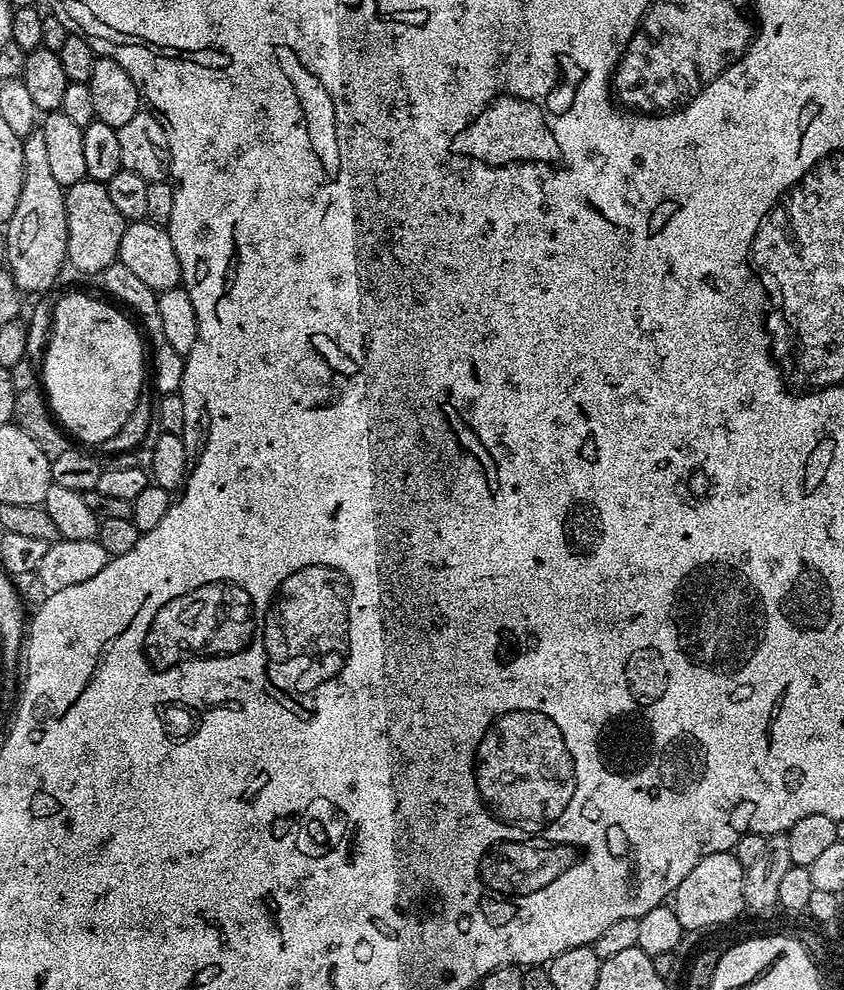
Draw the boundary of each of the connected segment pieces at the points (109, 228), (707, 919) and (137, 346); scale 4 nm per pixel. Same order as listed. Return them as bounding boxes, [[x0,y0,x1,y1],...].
[[64,179,126,274],[674,852,745,933],[42,292,146,446]]

